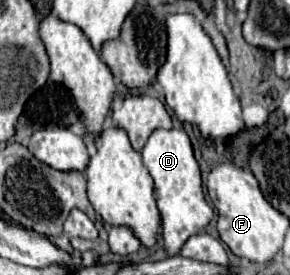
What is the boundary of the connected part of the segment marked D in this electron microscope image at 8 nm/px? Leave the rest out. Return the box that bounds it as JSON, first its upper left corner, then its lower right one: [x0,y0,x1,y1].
[142,129,214,255]

